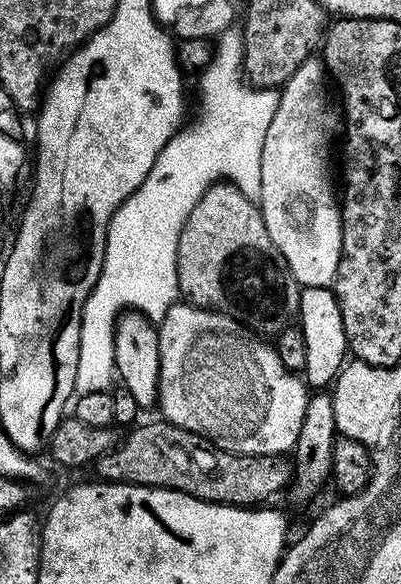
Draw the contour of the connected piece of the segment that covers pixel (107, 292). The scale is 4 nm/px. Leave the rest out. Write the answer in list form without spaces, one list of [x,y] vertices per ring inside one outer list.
[[[229,29],[221,32],[214,43],[212,60],[209,61],[208,68],[205,71],[199,72],[198,79],[200,79],[200,108],[196,111],[196,120],[192,124],[189,122],[187,125],[181,126],[175,137],[162,149],[162,153],[158,153],[158,157],[154,161],[146,181],[142,181],[142,185],[138,190],[116,210],[108,226],[108,236],[104,238],[104,264],[100,270],[98,281],[94,285],[92,292],[88,294],[88,300],[84,302],[84,308],[80,314],[80,352],[78,353],[78,373],[76,374],[76,395],[85,395],[95,391],[108,391],[111,388],[112,379],[114,383],[116,362],[114,361],[114,337],[112,332],[116,330],[116,321],[121,312],[125,309],[131,309],[133,312],[142,314],[150,320],[159,321],[172,308],[173,303],[177,302],[180,295],[178,273],[176,272],[178,237],[185,221],[190,217],[190,209],[194,209],[194,205],[198,205],[202,193],[206,193],[206,189],[211,187],[213,183],[221,181],[232,183],[243,195],[248,196],[253,201],[259,200],[262,193],[262,145],[266,141],[266,129],[270,129],[270,121],[274,121],[274,113],[278,109],[280,97],[275,90],[267,87],[253,87],[246,82],[244,78],[244,36],[239,30]]]

